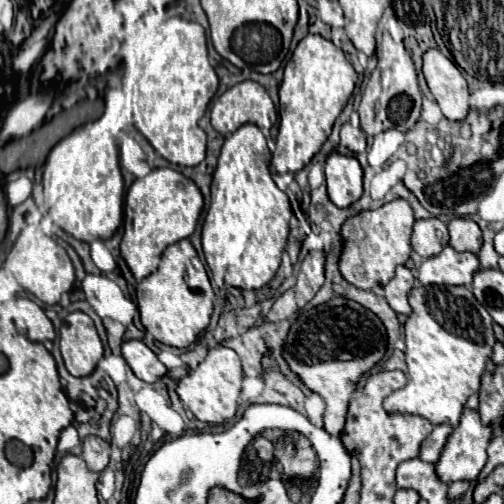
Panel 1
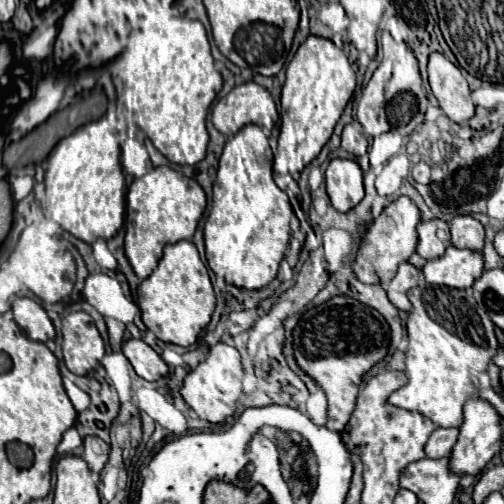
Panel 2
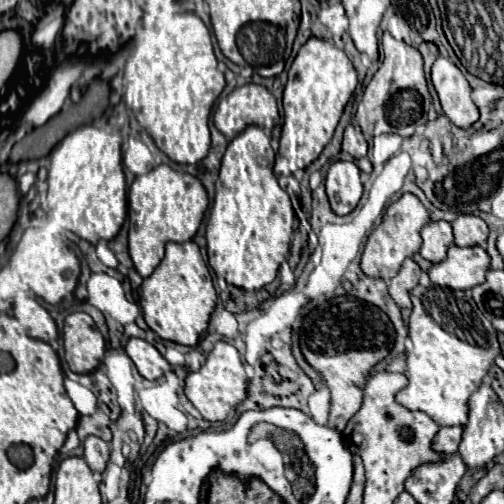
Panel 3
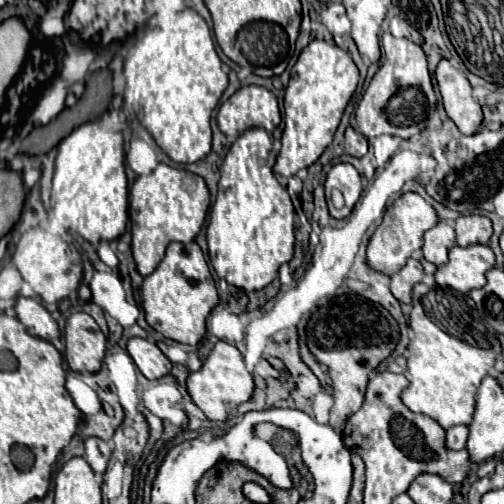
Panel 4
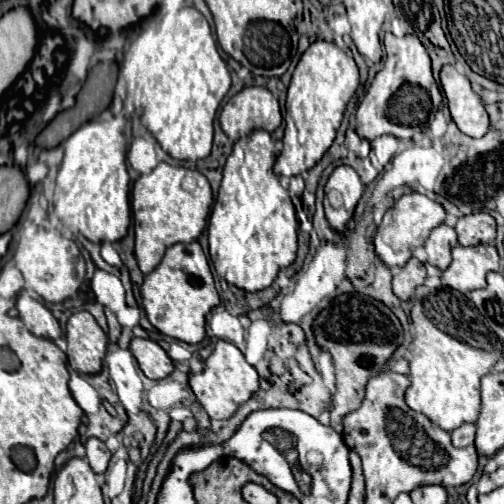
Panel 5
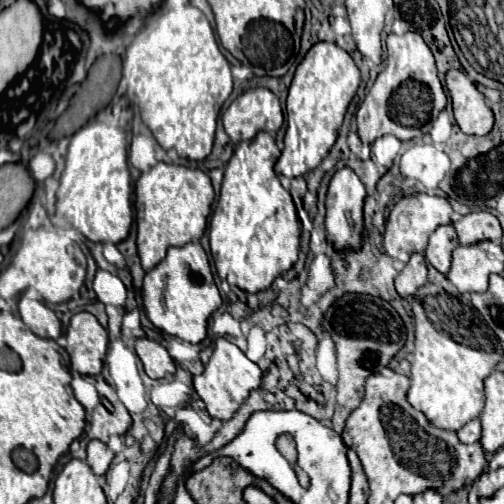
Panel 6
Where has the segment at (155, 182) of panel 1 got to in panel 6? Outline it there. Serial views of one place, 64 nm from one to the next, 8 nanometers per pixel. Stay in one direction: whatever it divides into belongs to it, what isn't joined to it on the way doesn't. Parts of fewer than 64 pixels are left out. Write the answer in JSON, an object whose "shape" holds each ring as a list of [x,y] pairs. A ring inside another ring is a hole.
{"shape":[[[158,162],[136,182],[136,224],[138,224],[138,256],[144,270],[152,270],[170,246],[184,246],[200,240],[206,230],[214,202],[214,188],[202,170]]]}

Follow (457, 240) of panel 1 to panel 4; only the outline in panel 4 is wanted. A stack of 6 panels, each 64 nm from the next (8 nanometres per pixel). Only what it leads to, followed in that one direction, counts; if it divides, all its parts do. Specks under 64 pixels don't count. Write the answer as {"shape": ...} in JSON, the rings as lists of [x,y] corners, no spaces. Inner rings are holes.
{"shape":[[[468,214],[468,216],[460,216],[456,220],[454,230],[456,230],[458,246],[488,244],[490,236],[492,236],[492,222],[486,216]]]}

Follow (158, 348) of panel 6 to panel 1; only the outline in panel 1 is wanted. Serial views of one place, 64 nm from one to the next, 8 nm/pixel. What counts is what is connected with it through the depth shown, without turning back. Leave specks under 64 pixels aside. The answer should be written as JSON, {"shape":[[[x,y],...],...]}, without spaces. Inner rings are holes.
{"shape":[[[142,340],[124,342],[122,356],[130,364],[132,372],[144,382],[158,382],[168,372],[166,366],[158,360],[158,356]]]}

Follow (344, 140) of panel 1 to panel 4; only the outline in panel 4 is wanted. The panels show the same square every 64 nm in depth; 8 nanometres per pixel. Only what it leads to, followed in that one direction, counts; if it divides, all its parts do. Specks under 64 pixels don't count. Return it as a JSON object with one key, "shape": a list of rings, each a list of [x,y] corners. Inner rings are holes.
{"shape":[[[350,126],[346,129],[344,138],[344,150],[354,157],[360,158],[367,154],[368,152],[368,141],[365,137],[361,136]]]}

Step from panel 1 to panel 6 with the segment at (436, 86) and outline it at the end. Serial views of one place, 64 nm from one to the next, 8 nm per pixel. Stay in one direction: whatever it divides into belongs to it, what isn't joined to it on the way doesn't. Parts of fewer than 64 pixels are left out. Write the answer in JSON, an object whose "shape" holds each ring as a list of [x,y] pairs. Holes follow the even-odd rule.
{"shape":[[[448,70],[446,86],[452,96],[454,118],[464,134],[486,136],[494,126],[494,114],[486,104],[486,98],[474,82],[460,70]]]}

